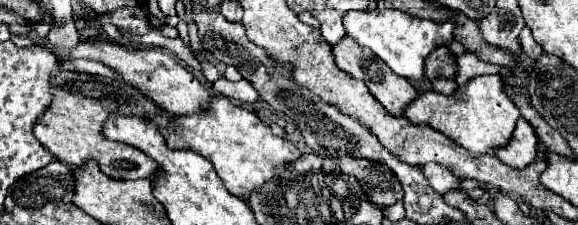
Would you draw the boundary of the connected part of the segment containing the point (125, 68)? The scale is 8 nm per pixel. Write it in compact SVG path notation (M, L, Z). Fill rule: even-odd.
M82 41L78 49L74 49L68 57L70 59L84 57L84 59L96 59L106 63L108 67L116 69L126 83L138 87L146 97L150 97L154 103L164 107L168 113L176 113L176 115L198 113L208 109L212 99L210 87L202 83L198 77L194 77L186 67L182 67L170 53L164 53L164 51L154 51L154 49L132 51L114 41Z

